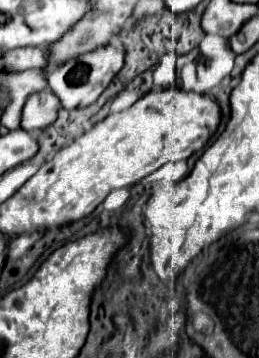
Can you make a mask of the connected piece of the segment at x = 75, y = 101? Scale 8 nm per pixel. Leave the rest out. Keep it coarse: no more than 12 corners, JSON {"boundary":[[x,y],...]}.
{"boundary":[[98,48],[48,76],[64,110],[86,108],[124,66]]}

